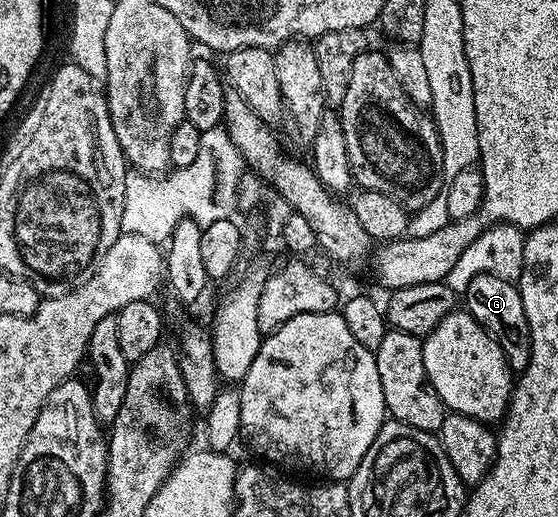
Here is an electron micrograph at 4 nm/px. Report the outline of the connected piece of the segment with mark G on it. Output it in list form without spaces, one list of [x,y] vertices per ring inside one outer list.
[[[476,274],[476,278],[468,282],[464,299],[466,299],[465,311],[469,312],[472,318],[476,318],[476,322],[480,322],[480,326],[484,326],[488,334],[492,334],[500,350],[504,350],[511,373],[521,374],[530,364],[532,342],[528,318],[524,314],[524,302],[517,283],[498,278],[496,274]]]

